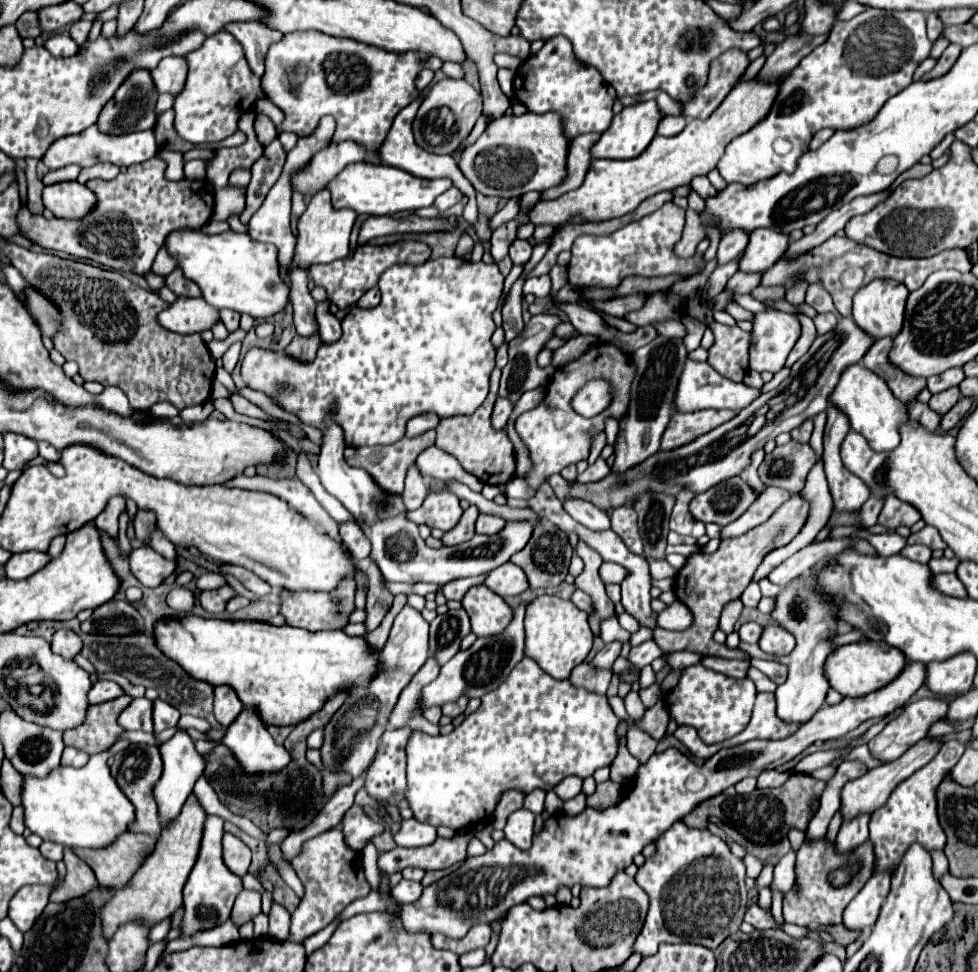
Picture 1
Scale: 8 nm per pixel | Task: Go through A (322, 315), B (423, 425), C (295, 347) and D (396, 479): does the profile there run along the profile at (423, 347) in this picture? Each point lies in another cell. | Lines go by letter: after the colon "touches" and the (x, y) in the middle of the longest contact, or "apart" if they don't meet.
A: touches (338, 338)
B: touches (421, 414)
C: touches (304, 360)
D: touches (378, 444)

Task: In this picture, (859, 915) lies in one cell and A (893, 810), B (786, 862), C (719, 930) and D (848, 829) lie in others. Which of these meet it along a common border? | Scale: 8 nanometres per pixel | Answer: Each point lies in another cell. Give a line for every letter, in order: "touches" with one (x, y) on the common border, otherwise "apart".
A: touches (882, 872)
B: apart
C: apart
D: apart

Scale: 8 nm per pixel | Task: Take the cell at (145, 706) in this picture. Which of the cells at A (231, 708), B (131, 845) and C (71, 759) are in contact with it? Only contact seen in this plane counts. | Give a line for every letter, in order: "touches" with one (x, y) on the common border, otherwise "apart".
A: apart
B: apart
C: apart

